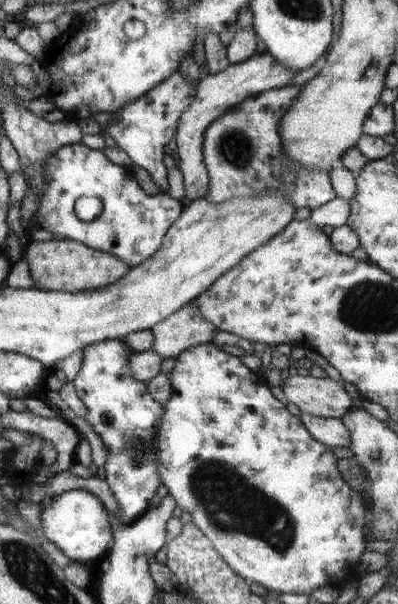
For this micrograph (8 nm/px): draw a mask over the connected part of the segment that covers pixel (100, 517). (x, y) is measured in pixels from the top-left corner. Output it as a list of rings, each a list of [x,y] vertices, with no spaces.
[[[71,489],[56,495],[54,502],[43,508],[41,527],[37,529],[65,552],[66,557],[83,563],[88,559],[101,559],[113,543],[109,513],[98,496],[88,490]]]

